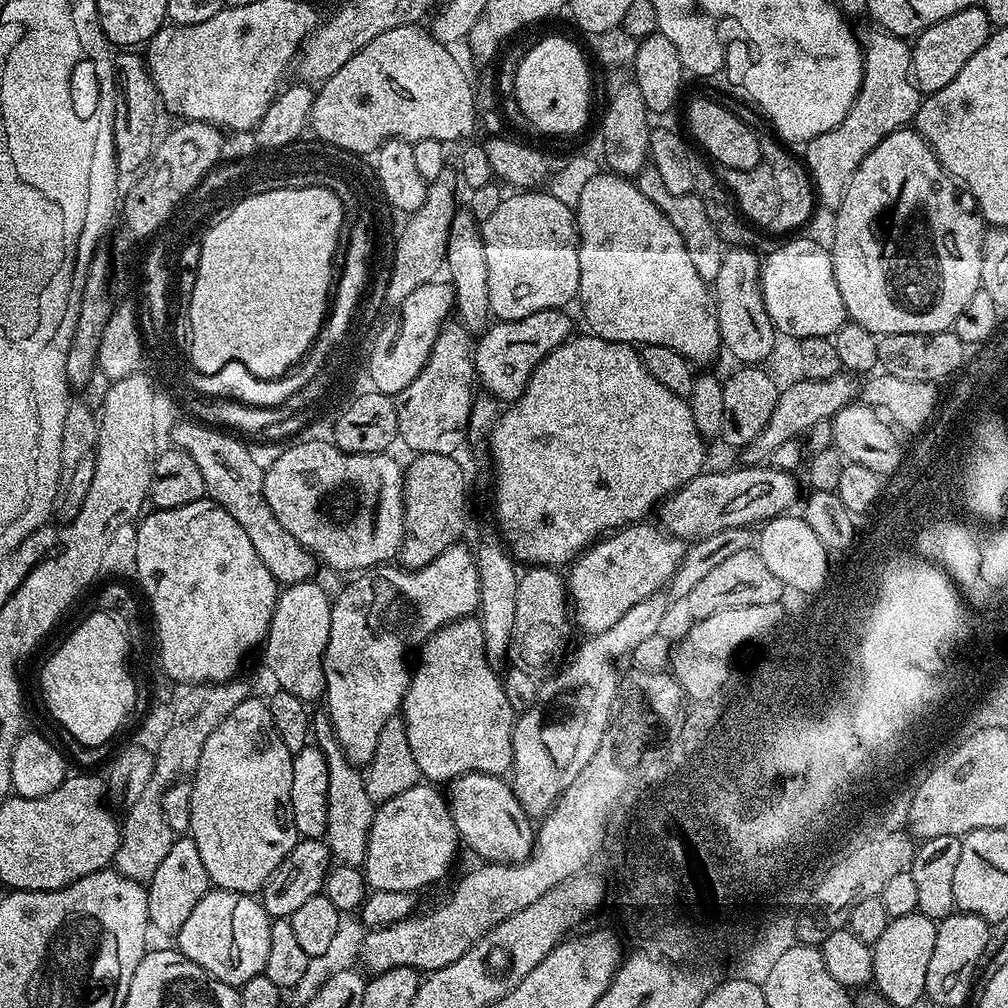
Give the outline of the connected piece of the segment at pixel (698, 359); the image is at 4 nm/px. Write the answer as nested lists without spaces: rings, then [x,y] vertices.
[[[607,170],[597,171],[596,176],[586,182],[574,211],[576,232],[580,236],[578,304],[584,307],[584,320],[592,327],[589,328],[591,335],[633,346],[670,346],[670,350],[678,350],[678,354],[696,366],[722,352],[713,293],[690,263],[682,234],[674,230],[670,218],[640,192],[629,177]]]

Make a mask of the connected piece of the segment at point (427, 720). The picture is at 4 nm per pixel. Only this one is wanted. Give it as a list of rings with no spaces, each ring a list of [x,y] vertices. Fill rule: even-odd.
[[[465,618],[445,624],[422,645],[419,656],[420,661],[417,664],[415,661],[410,672],[402,719],[410,742],[410,754],[414,754],[414,762],[418,762],[421,777],[428,782],[451,782],[471,772],[503,777],[512,767],[514,713],[510,702],[506,702],[498,672],[496,676],[497,669],[488,663],[479,619]]]

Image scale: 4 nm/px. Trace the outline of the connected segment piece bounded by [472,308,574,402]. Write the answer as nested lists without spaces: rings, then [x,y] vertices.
[[[559,308],[538,310],[530,318],[501,320],[484,329],[475,341],[472,361],[476,364],[476,380],[487,395],[500,402],[517,400],[526,390],[533,370],[558,346],[573,335],[572,320]]]

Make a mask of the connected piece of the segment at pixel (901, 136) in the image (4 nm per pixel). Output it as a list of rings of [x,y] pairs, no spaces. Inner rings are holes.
[[[911,127],[900,128],[894,134],[882,138],[870,154],[858,166],[854,178],[850,178],[850,186],[842,198],[840,207],[835,209],[836,229],[832,232],[832,265],[834,266],[834,278],[838,282],[838,291],[842,294],[842,302],[846,306],[849,317],[855,323],[866,326],[866,330],[875,332],[877,337],[889,336],[890,334],[934,334],[935,332],[946,332],[951,329],[952,324],[962,314],[966,302],[974,298],[974,294],[982,287],[982,242],[986,231],[986,221],[979,211],[974,207],[973,201],[967,195],[956,193],[957,181],[953,180],[948,172],[940,165],[934,150],[926,141],[920,137],[919,132]]]

